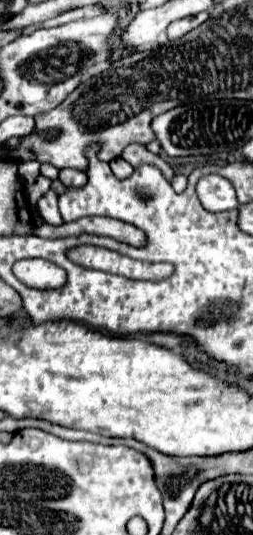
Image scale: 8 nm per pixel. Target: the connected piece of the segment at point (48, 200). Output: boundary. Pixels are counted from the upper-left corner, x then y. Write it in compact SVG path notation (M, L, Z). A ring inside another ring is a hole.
M49 189L49 193L45 193L39 203L37 203L37 209L43 217L45 223L51 223L51 225L63 225L63 219L61 219L61 213L59 213L59 207L57 207L57 201L59 201L59 195Z

